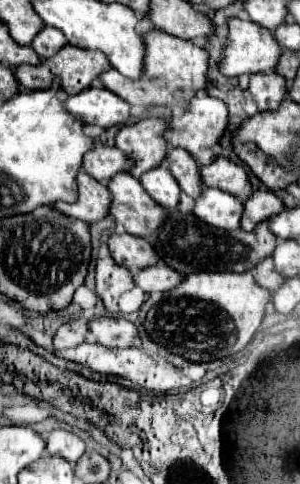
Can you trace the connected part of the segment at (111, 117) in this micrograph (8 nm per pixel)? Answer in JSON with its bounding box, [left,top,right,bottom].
[64,86,130,128]

